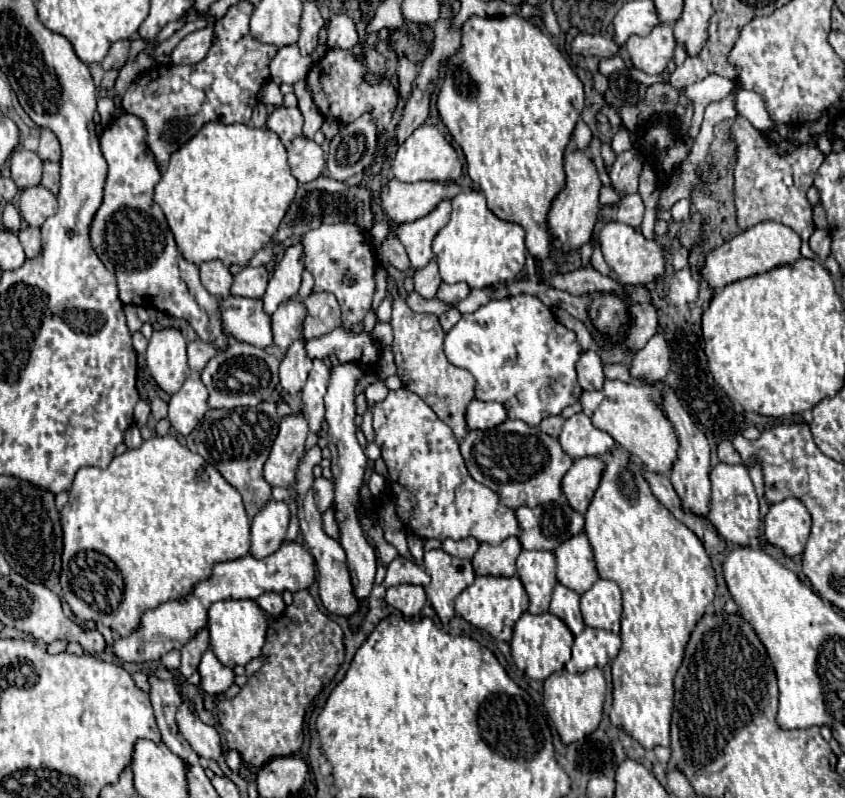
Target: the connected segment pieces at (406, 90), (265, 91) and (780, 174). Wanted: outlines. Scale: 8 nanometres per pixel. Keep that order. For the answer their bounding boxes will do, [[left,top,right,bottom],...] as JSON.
[[398,57,416,97],[260,81,282,105],[732,115,824,241]]

